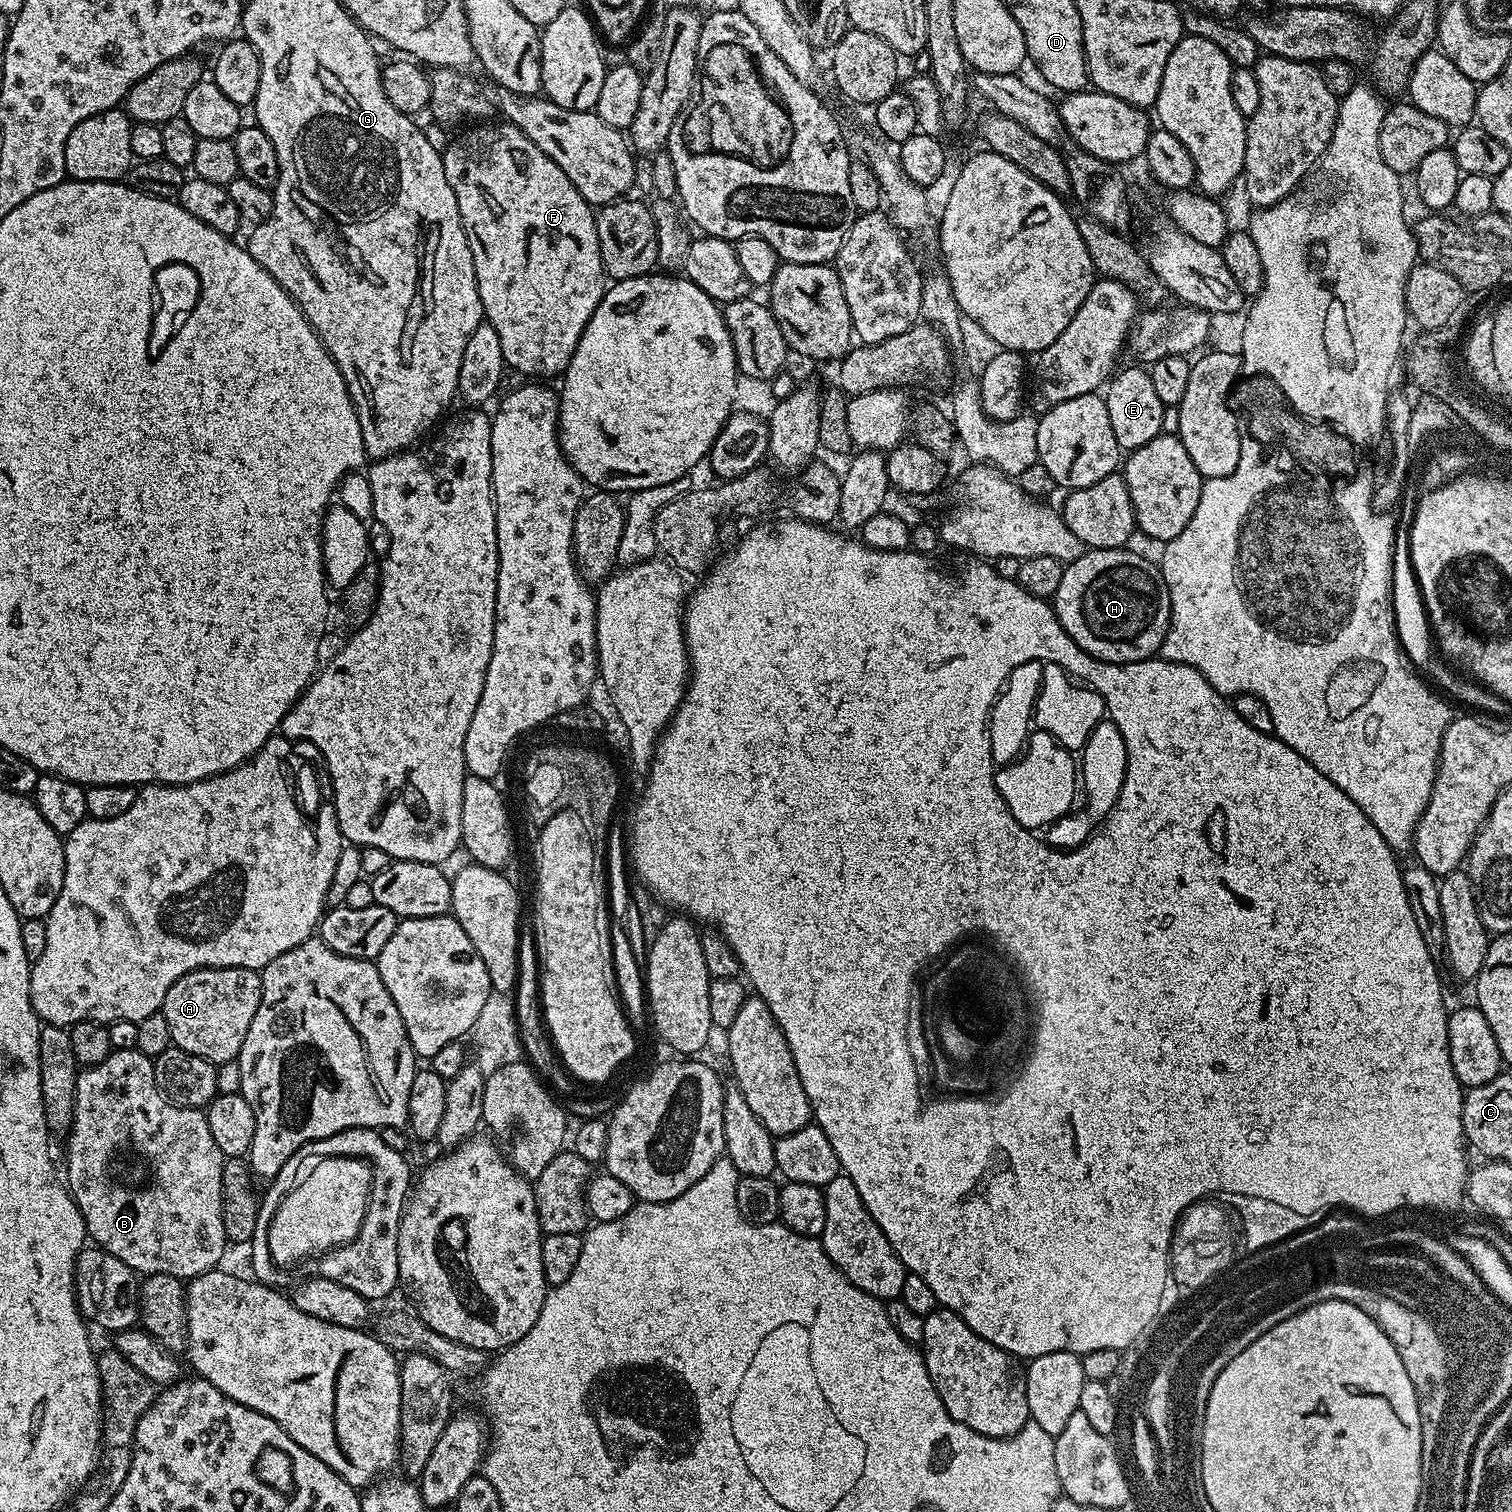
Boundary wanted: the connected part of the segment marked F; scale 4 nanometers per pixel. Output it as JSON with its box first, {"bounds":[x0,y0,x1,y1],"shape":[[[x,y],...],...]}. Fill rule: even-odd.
{"bounds":[442,122,606,378],"shape":[[[488,122],[469,127],[472,129],[457,140],[455,137],[442,153],[446,182],[454,190],[460,221],[474,258],[484,320],[498,330],[502,358],[511,371],[513,368],[521,372],[524,378],[559,377],[568,369],[582,330],[586,330],[586,322],[590,322],[606,291],[594,208],[522,130],[507,122],[484,123]]]}

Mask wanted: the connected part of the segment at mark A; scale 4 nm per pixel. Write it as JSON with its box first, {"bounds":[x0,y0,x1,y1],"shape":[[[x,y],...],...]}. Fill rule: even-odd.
{"bounds":[162,968,261,1066],"shape":[[[199,968],[178,978],[174,986],[166,990],[162,1009],[170,1026],[173,1045],[190,1054],[198,1054],[198,1058],[206,1058],[217,1066],[227,1060],[236,1060],[242,1050],[246,1030],[250,1030],[250,1022],[254,1022],[254,1014],[260,1005],[260,978],[261,973],[255,968]]]}

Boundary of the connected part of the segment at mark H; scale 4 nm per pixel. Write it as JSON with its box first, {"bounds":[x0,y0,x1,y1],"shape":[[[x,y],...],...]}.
{"bounds":[1054,547,1172,664],"shape":[[[1127,547],[1087,549],[1077,561],[1065,567],[1054,597],[1056,617],[1066,634],[1070,634],[1082,651],[1107,664],[1133,664],[1153,659],[1166,638],[1172,617],[1170,594],[1159,567],[1155,563],[1148,564],[1146,557],[1128,551]]]}

